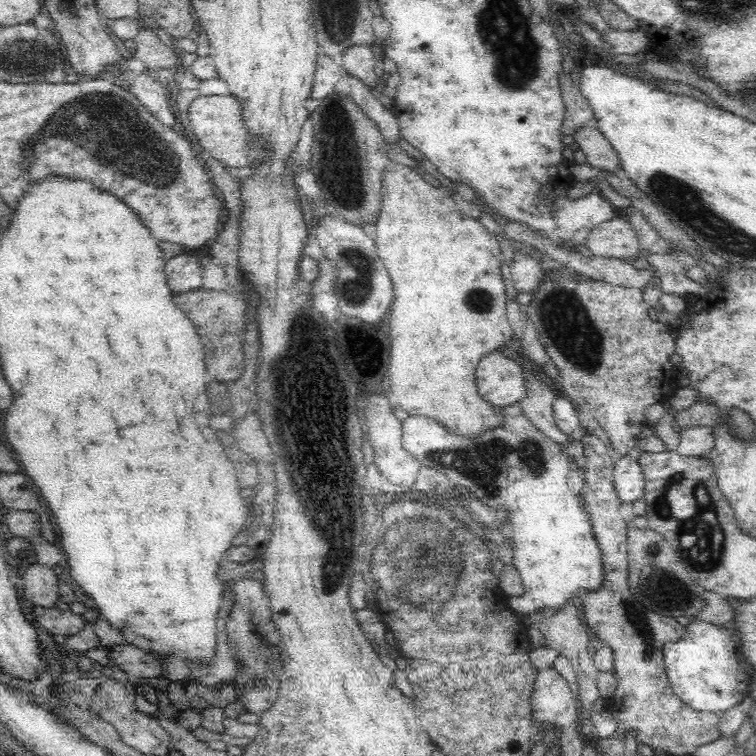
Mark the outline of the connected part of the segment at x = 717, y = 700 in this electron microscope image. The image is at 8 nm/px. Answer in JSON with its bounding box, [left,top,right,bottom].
[663,619,753,714]

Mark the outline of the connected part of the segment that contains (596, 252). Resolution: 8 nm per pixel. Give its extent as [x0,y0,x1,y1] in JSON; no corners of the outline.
[584,212,642,261]

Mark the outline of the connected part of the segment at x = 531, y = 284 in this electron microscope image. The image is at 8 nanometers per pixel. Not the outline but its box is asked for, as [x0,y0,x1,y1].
[509,253,547,292]

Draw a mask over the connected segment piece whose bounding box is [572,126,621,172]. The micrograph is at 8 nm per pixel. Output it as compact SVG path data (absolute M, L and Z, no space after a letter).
M582 127L572 134L575 145L586 155L587 163L601 171L621 172L620 159L613 146L596 127Z

